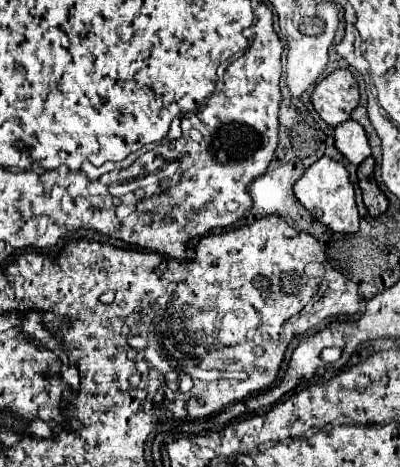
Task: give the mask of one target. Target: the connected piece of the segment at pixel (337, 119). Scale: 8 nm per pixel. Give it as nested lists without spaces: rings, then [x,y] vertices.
[[[340,69],[316,85],[312,93],[312,105],[328,125],[336,127],[350,119],[352,111],[358,107],[358,97],[358,83],[354,75],[346,69]]]

